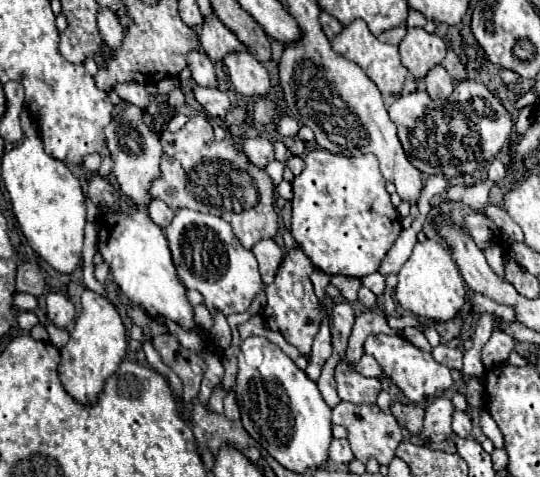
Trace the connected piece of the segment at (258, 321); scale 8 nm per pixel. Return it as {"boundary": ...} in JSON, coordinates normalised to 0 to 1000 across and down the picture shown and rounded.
{"boundary":[[[469,662],[461,675],[446,679],[443,683],[443,700],[446,700],[446,713],[454,713],[457,704],[491,704],[494,713],[502,713],[506,721],[513,721],[524,738],[531,738],[541,755],[550,753],[550,746],[557,746],[548,730],[543,730],[539,721],[531,721],[531,713],[517,696],[502,692],[483,662]]]}

